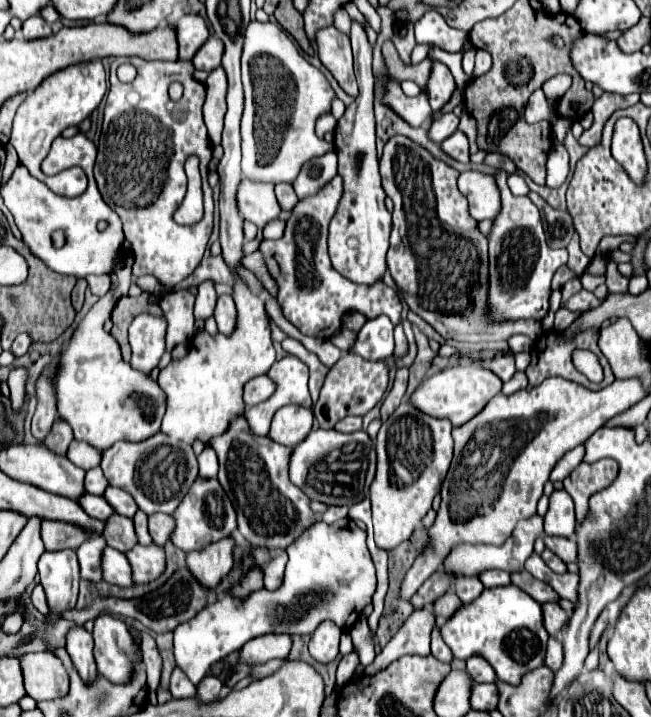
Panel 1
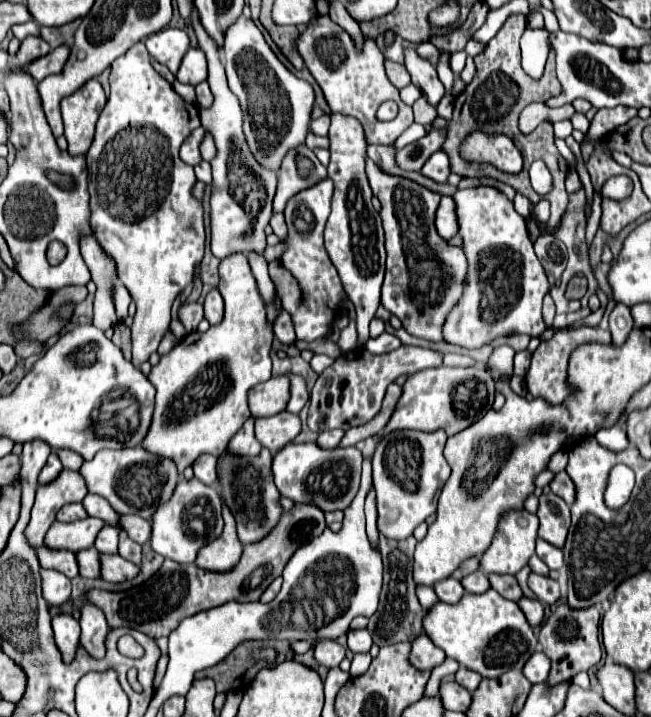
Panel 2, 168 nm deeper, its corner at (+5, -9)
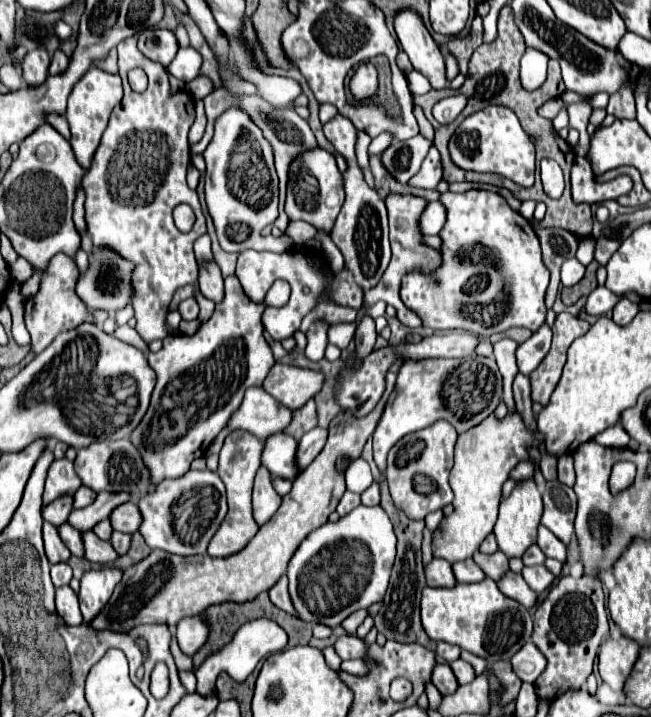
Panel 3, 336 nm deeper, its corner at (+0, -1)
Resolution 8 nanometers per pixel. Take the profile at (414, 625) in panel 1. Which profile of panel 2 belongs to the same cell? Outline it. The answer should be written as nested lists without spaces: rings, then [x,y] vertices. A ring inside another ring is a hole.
[[[420,633],[414,641],[412,641],[412,649],[408,655],[408,661],[416,667],[416,669],[434,669],[436,665],[440,665],[440,661],[446,659],[446,653],[436,647],[432,643],[432,639],[428,639],[426,633]]]

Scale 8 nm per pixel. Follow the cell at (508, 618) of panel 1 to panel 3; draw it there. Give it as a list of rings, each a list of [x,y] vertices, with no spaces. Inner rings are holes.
[[[493,579],[479,583],[457,583],[455,587],[425,587],[421,597],[421,621],[433,641],[455,643],[487,661],[509,661],[533,633],[531,613],[517,601],[499,593]]]

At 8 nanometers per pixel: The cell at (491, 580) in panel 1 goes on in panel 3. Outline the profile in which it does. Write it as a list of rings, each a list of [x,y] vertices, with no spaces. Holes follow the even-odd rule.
[[[473,559],[457,561],[451,567],[453,567],[453,575],[455,575],[457,583],[477,583],[477,581],[485,579],[485,573],[481,573],[479,565]]]

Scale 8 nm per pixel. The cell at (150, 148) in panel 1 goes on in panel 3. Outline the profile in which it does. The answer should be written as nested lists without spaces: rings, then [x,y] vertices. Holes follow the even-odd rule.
[[[135,37],[121,41],[117,45],[117,51],[119,51],[119,75],[123,79],[125,93],[123,93],[123,101],[111,113],[109,125],[95,153],[93,167],[83,175],[83,181],[81,181],[87,195],[85,221],[87,221],[87,231],[95,247],[109,245],[111,249],[117,249],[121,257],[135,263],[135,271],[133,271],[133,289],[135,289],[133,309],[135,309],[135,319],[137,319],[135,329],[145,339],[145,343],[151,343],[167,335],[165,315],[167,315],[167,307],[171,303],[175,289],[197,281],[197,261],[193,255],[193,243],[207,229],[205,229],[205,217],[201,213],[199,197],[195,191],[187,187],[187,181],[185,181],[185,173],[191,161],[191,151],[187,143],[187,133],[189,133],[189,127],[193,125],[193,113],[187,111],[187,103],[191,101],[191,97],[185,91],[177,95],[169,93],[169,75],[165,67],[157,65],[155,61],[149,61],[147,57],[141,57]],[[133,67],[141,67],[149,77],[149,87],[143,93],[131,91],[127,83],[127,71]],[[179,203],[191,205],[193,213],[197,215],[197,221],[189,233],[181,233],[173,223],[171,213]]]

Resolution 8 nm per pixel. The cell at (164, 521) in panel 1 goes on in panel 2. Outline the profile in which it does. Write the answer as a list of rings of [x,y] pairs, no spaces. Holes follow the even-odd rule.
[[[122,517],[120,519],[120,527],[126,529],[128,537],[132,537],[140,545],[144,545],[144,543],[150,541],[152,527],[150,527],[150,521],[146,521],[142,517]]]

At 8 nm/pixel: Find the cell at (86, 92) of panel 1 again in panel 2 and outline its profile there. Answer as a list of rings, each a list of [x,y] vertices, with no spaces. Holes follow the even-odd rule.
[[[98,79],[86,81],[80,89],[60,101],[64,136],[68,139],[70,153],[88,151],[94,137],[94,125],[104,105],[106,95]]]

